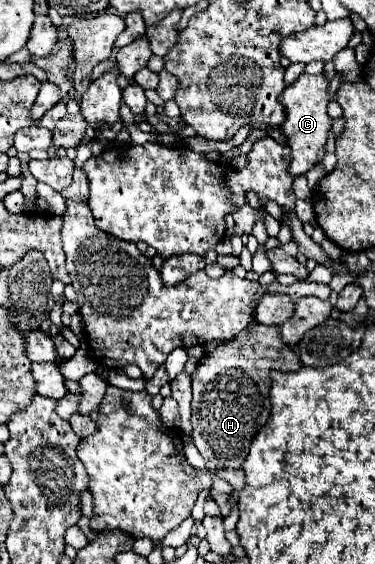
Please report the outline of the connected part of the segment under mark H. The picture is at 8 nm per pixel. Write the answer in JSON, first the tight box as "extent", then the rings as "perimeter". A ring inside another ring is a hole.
{"extent":[192,323,300,467],"perimeter":[[[260,323],[204,355],[192,375],[192,439],[200,455],[206,461],[222,459],[222,467],[242,467],[252,439],[266,425],[270,415],[270,371],[298,371],[300,367],[300,357],[290,345],[284,345],[280,327]]]}

